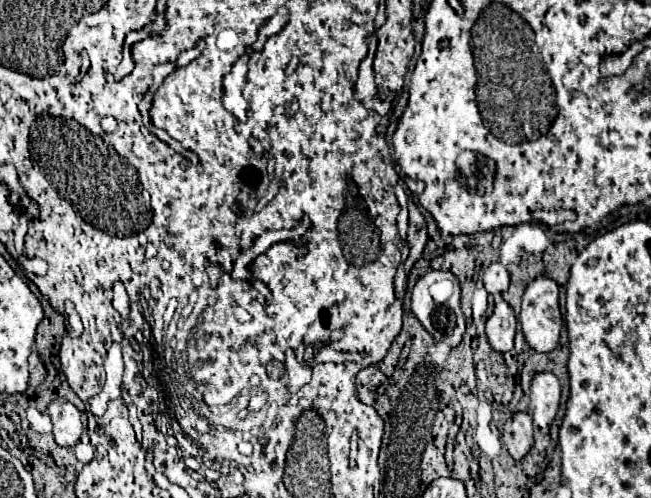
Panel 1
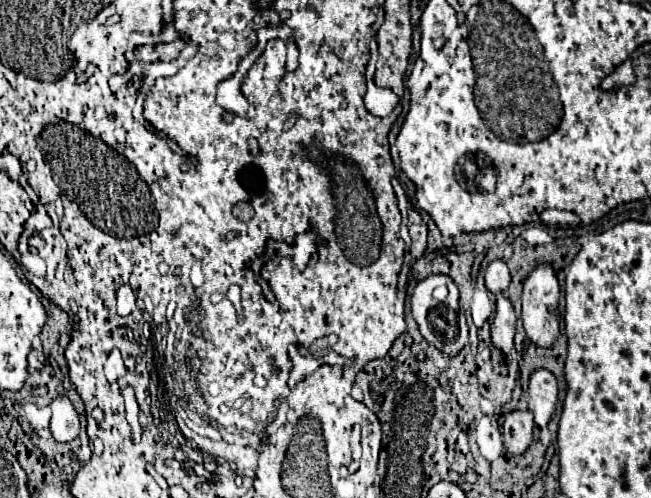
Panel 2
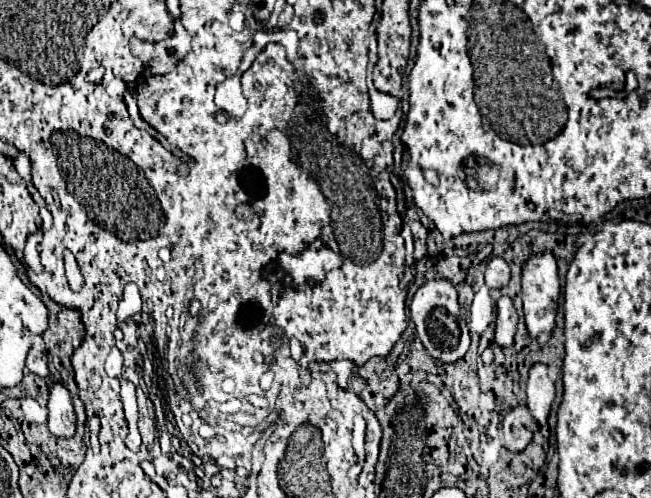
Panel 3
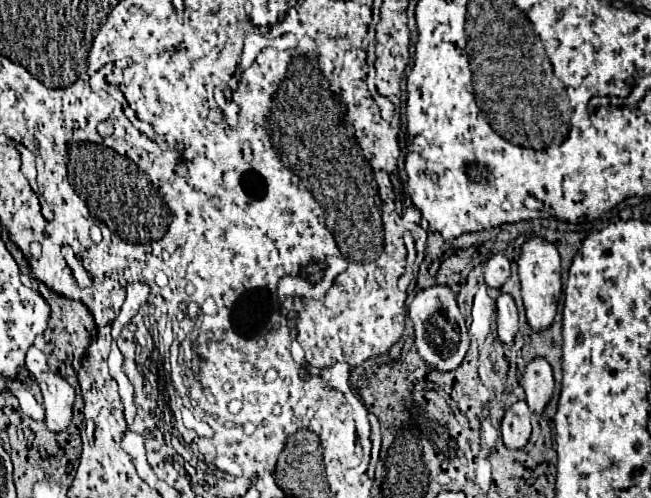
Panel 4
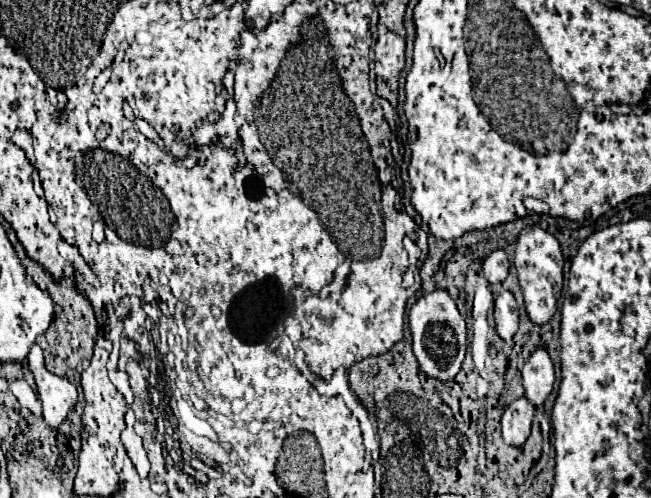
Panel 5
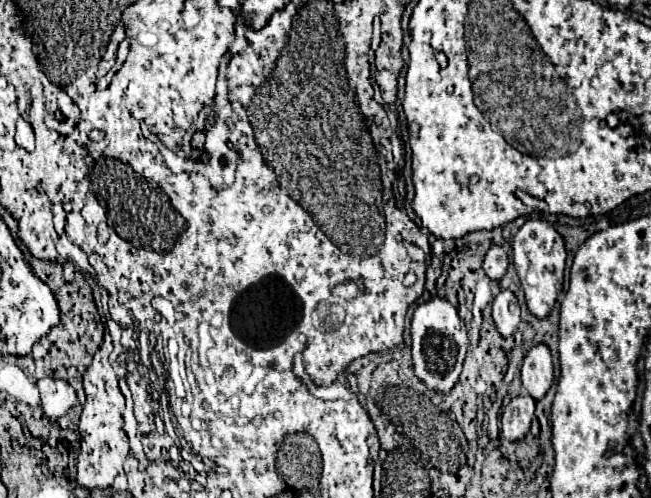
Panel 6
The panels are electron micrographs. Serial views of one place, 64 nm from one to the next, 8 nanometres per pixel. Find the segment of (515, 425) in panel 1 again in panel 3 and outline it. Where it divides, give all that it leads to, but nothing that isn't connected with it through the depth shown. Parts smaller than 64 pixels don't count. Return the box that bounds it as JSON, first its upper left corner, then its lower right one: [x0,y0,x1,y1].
[502,406,532,452]

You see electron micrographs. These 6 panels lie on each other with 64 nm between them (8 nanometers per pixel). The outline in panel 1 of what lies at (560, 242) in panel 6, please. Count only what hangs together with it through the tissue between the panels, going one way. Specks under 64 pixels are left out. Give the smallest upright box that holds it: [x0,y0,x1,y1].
[520,274,560,352]

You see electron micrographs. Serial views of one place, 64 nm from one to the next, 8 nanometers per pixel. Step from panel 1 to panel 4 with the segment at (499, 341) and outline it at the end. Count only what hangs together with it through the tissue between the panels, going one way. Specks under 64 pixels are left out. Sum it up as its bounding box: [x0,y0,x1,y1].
[496,294,518,344]

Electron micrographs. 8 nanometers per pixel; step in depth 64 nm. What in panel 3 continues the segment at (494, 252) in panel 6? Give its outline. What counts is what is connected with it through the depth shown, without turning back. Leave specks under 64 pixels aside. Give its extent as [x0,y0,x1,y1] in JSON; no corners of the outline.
[486,256,510,288]

